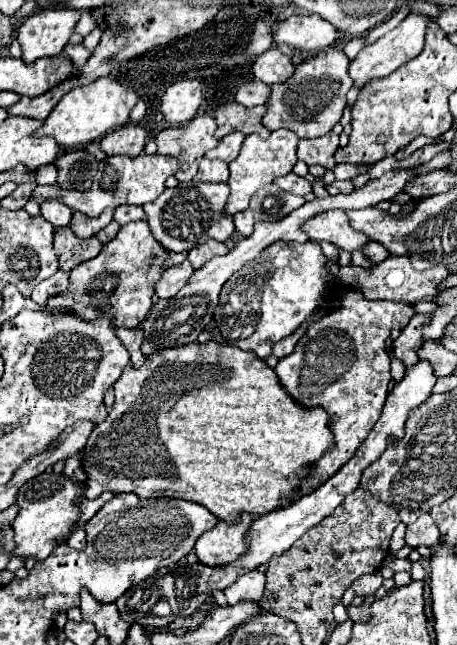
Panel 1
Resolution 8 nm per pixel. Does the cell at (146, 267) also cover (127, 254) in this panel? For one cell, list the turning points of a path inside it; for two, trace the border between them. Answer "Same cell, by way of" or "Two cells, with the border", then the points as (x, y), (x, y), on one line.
Same cell, by way of (138, 259)

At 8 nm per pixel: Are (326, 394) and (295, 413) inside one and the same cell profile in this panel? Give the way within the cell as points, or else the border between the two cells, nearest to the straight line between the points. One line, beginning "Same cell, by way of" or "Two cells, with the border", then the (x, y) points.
Two cells, with the border (284, 388), (292, 396), (293, 401), (299, 402), (302, 406), (314, 407), (320, 405), (324, 407), (326, 412), (328, 412), (330, 425)

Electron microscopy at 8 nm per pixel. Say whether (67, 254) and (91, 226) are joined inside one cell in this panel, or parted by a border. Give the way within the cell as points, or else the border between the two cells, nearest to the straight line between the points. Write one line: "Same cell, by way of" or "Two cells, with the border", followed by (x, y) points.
Two cells, with the border (69, 226), (72, 229), (72, 232), (74, 232), (74, 234), (76, 234), (76, 236), (79, 236), (80, 238), (91, 238), (96, 236)

